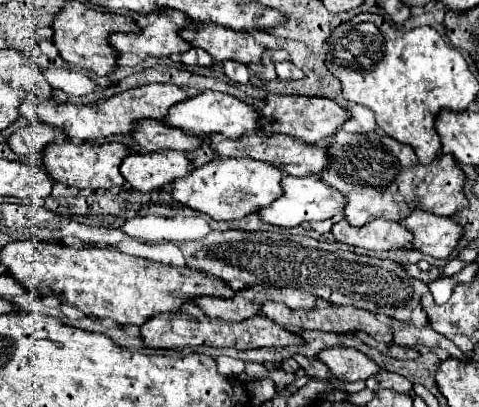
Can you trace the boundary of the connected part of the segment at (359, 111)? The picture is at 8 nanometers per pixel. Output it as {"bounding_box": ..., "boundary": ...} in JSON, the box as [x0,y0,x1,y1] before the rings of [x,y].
{"bounding_box":[342,104,376,134],"boundary":[[[354,104],[350,108],[350,118],[342,124],[342,128],[346,132],[358,132],[358,134],[366,134],[370,130],[376,128],[376,122],[374,122],[374,112],[370,112],[366,106],[360,106],[360,104]]]}

